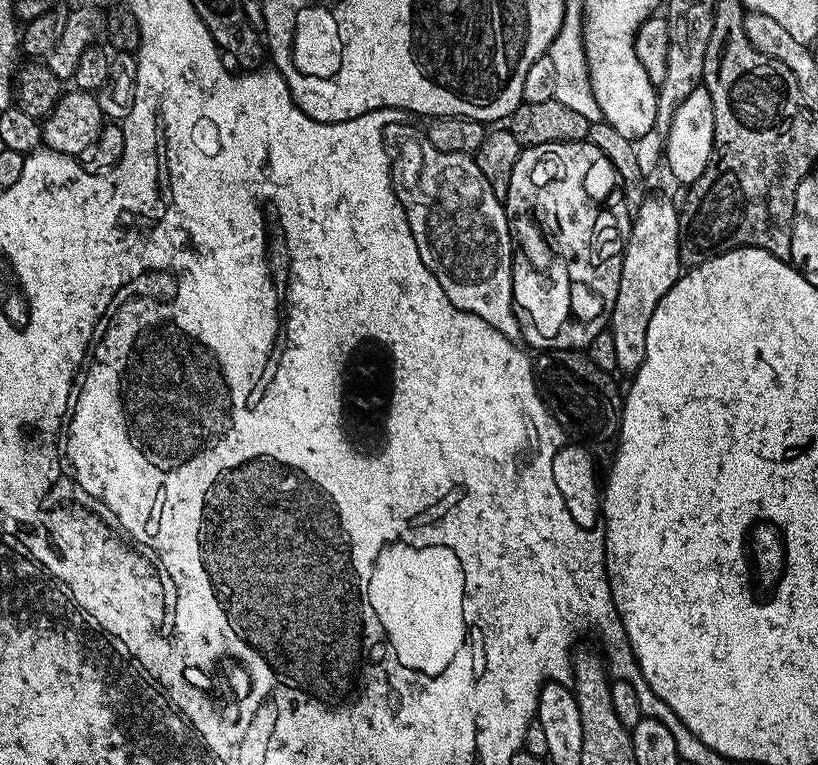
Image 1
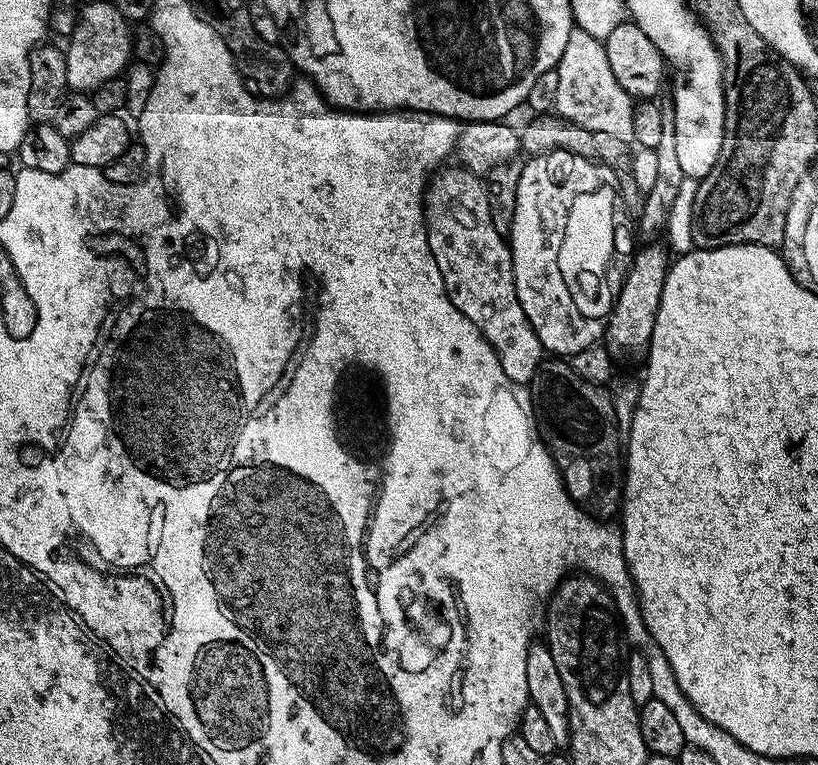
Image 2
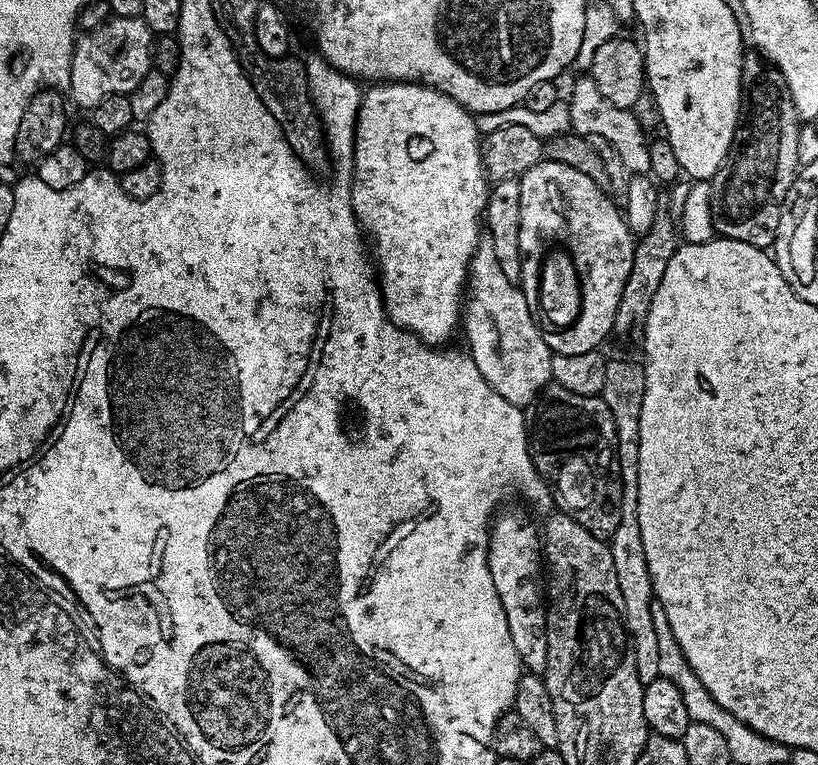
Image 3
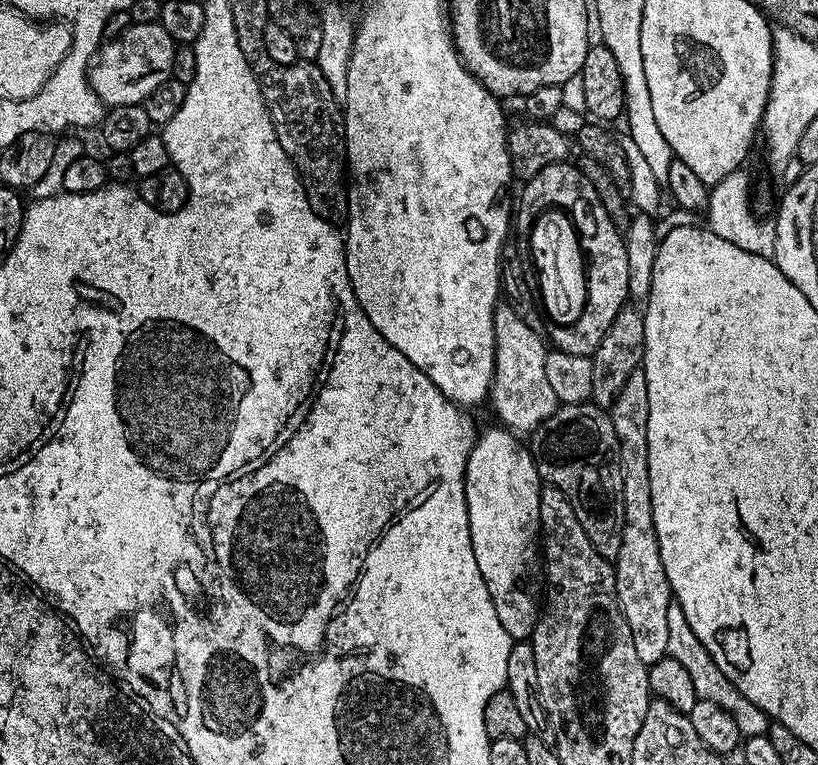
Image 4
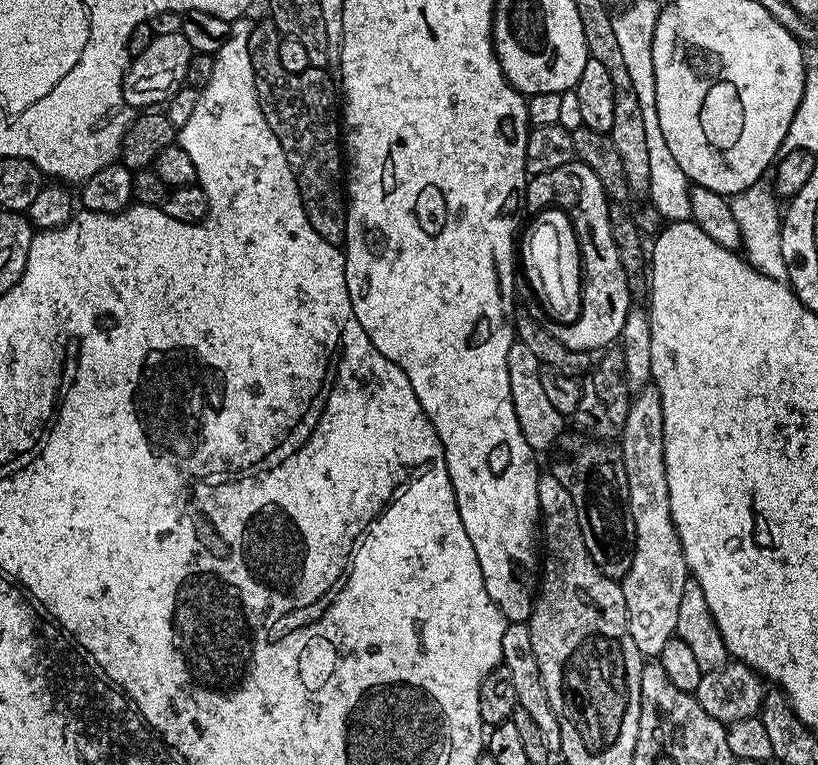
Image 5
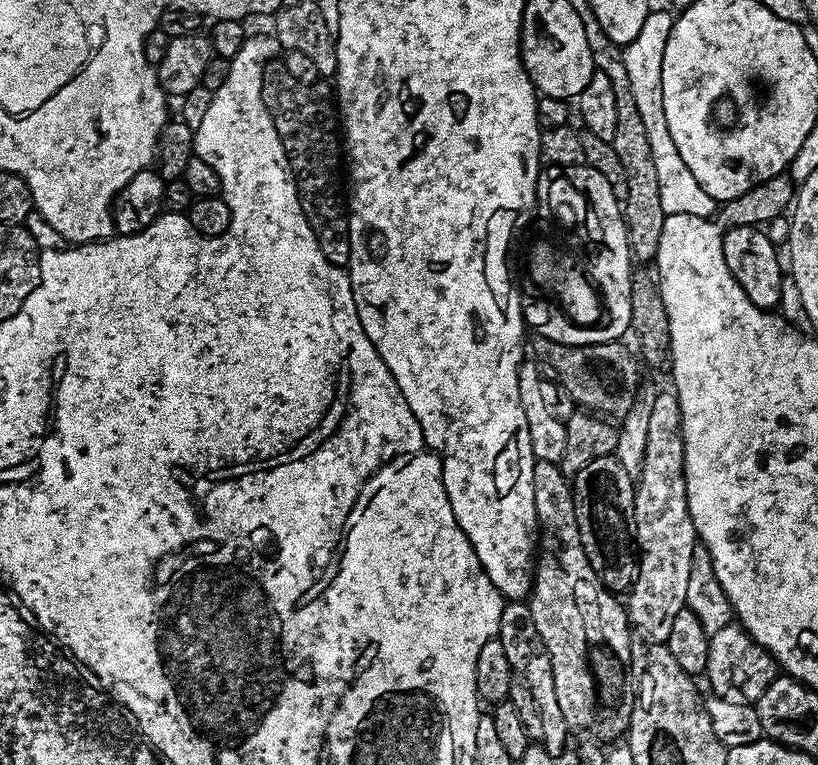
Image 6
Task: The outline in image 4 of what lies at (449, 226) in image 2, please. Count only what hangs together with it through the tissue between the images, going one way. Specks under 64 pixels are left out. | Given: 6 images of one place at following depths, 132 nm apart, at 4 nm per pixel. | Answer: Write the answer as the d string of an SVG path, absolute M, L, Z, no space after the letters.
M501 303L494 314L494 342L496 343L496 375L492 378L490 405L503 427L517 434L531 434L554 410L558 401L550 382L546 382L546 340L509 306Z

